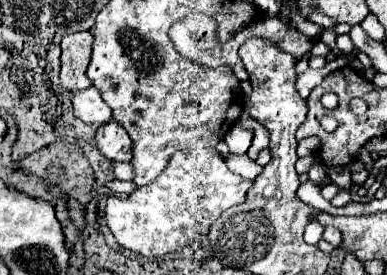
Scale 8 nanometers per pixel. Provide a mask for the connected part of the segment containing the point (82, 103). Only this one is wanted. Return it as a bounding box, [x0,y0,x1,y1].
[73,88,111,126]

